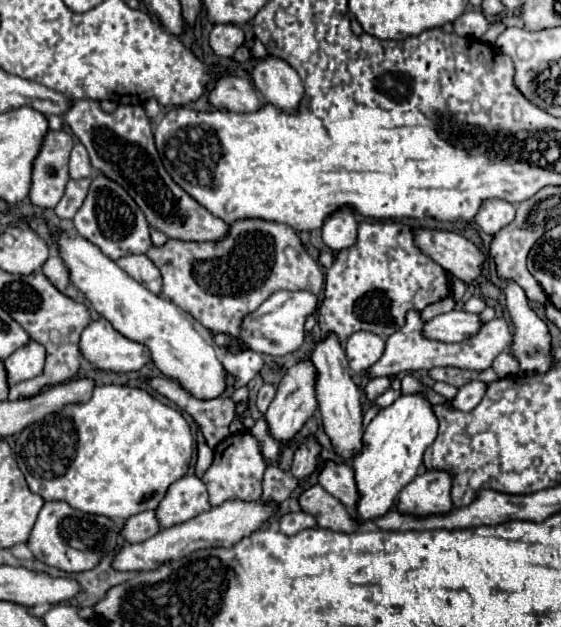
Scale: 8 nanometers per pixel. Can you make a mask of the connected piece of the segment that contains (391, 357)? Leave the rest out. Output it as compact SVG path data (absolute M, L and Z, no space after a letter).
M408 310L404 326L386 338L386 350L384 350L382 358L376 364L372 364L366 370L366 374L370 378L396 376L398 372L430 370L434 366L452 366L452 368L460 368L460 370L482 372L486 368L490 368L492 360L500 352L506 352L508 348L510 348L510 324L506 318L494 318L490 322L484 322L482 328L464 342L438 344L436 340L422 340L422 316L418 310Z

